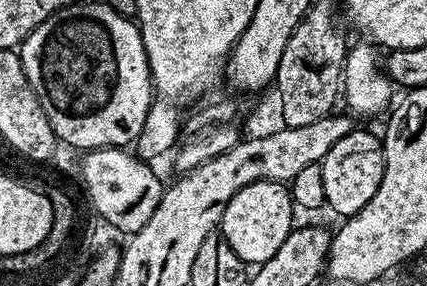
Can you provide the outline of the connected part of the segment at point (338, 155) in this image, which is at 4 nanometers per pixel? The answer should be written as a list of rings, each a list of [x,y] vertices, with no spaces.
[[[353,128],[348,134],[341,136],[341,140],[337,140],[337,144],[333,144],[333,148],[329,148],[329,152],[323,157],[321,176],[325,179],[325,203],[328,207],[332,206],[342,216],[354,216],[361,212],[361,208],[365,208],[365,204],[373,200],[373,192],[377,192],[383,179],[383,142],[380,135]]]

